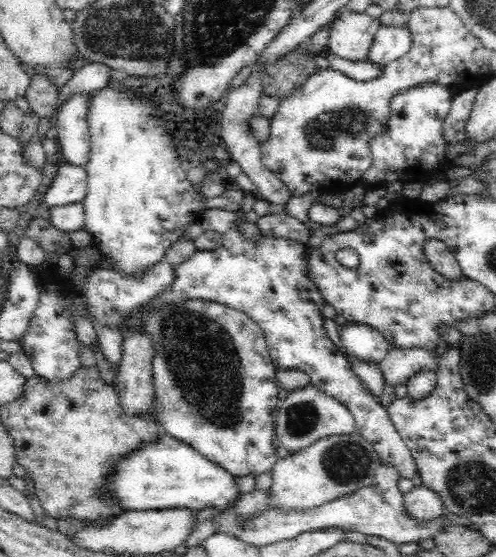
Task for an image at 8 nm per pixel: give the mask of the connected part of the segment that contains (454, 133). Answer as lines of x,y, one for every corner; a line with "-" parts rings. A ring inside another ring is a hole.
471,88
458,92
452,98
451,110
443,122
443,133
445,133
447,143
467,141
467,124
471,118
471,110
477,92
477,88

